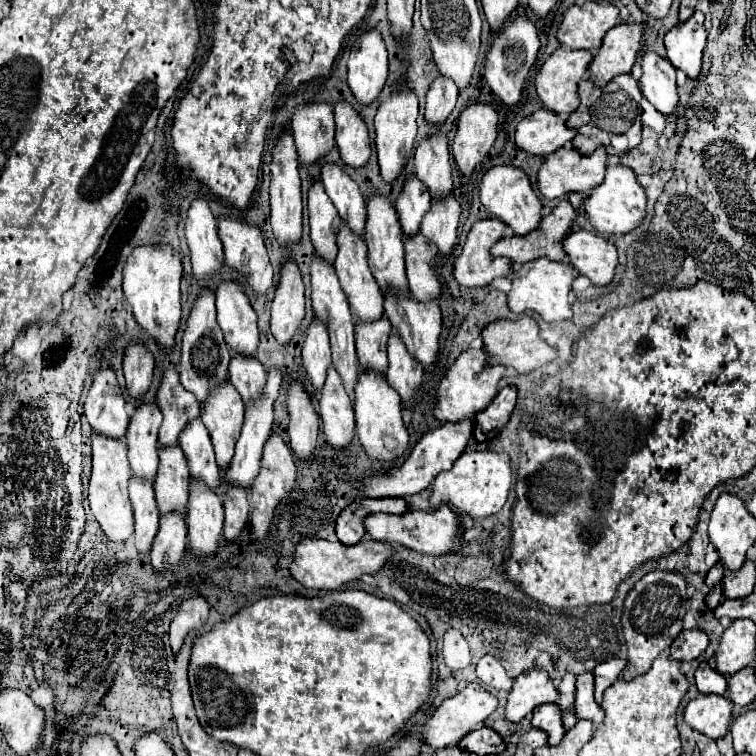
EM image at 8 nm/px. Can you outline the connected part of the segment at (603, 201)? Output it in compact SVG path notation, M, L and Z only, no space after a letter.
M621 164L609 166L603 184L597 186L585 200L589 222L603 234L627 234L639 228L645 220L645 206L647 206L647 194L639 184L637 174Z

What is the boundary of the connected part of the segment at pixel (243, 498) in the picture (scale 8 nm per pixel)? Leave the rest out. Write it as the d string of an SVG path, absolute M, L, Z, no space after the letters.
M225 482L221 484L217 494L223 498L225 506L225 540L237 540L247 528L251 510L249 496L241 488L229 488Z

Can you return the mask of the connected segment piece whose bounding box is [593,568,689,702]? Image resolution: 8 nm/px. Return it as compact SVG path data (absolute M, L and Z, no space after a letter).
M655 568L647 572L635 588L625 598L625 610L623 610L623 634L629 648L627 660L615 658L609 662L601 662L593 674L595 674L595 700L603 700L603 692L619 678L633 680L639 674L645 674L651 668L651 662L671 646L671 642L679 636L683 630L683 616L687 612L689 598L687 598L687 582L679 572L667 572L661 568Z

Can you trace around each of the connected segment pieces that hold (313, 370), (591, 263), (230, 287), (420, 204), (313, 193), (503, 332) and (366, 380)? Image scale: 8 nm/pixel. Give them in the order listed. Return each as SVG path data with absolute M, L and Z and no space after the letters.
M313 320L313 324L307 330L305 344L303 344L303 368L305 368L305 376L313 392L321 392L331 364L333 362L331 362L327 328L325 324Z
M577 230L565 238L563 248L569 254L569 262L575 266L575 270L587 276L595 286L607 286L613 282L619 266L615 244L597 234Z
M225 282L217 288L217 322L231 354L255 356L259 344L257 316L247 294L235 282Z
M411 176L403 186L403 192L397 198L395 208L401 222L401 230L409 238L419 232L419 226L427 210L431 210L431 196L427 188L415 176Z
M317 182L309 190L309 222L311 222L311 240L315 246L315 254L323 256L325 262L333 264L337 254L337 230L341 226L341 218L323 190L323 184Z
M523 316L521 320L495 320L483 330L485 350L491 354L491 364L513 366L519 374L529 374L541 366L551 364L557 358L557 350L549 346L541 334L533 316Z
M363 372L355 386L355 418L357 418L357 438L369 458L379 462L393 462L401 458L409 446L409 432L401 416L401 398L387 384L383 374Z

